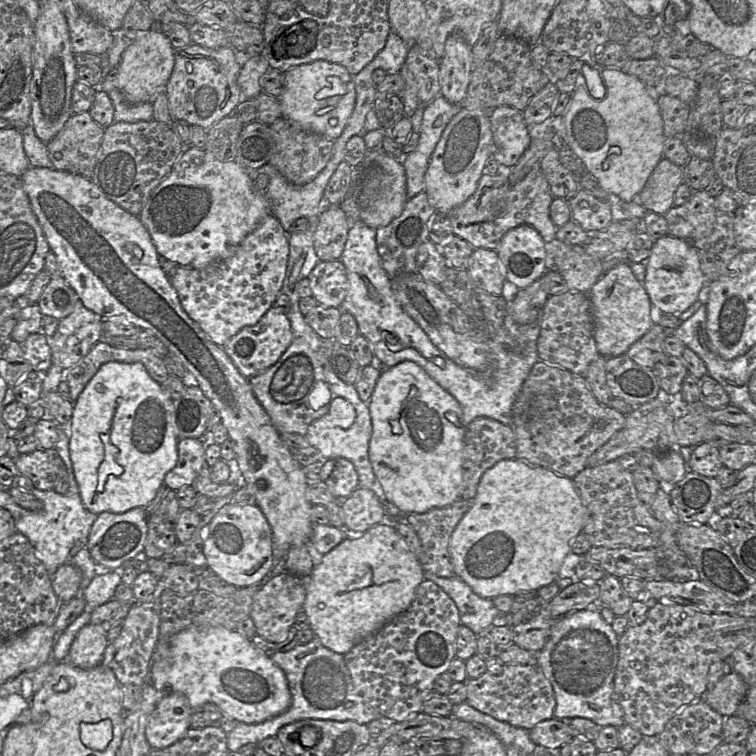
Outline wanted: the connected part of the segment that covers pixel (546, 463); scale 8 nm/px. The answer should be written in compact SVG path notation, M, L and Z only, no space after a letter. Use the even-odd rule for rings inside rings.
M539 360L523 382L512 409L512 424L506 426L512 429L515 436L516 457L574 478L587 467L588 458L625 426L625 421L626 415L597 401L582 376Z

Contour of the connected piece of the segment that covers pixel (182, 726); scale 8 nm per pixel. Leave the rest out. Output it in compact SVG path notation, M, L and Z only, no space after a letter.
M170 692L149 715L145 735L153 749L167 748L180 740L190 729L194 710L181 693Z

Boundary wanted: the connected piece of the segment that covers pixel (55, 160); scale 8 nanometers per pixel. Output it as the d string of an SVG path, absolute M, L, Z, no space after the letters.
M89 112L73 113L62 130L46 144L52 168L91 179L104 131Z

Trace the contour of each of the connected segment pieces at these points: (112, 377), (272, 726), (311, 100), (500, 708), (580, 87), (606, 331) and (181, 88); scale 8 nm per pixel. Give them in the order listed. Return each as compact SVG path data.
M140 362L104 363L73 407L69 454L83 505L92 513L145 508L178 460L174 402Z
M315 637L305 645L298 644L287 652L277 651L271 660L280 667L287 678L292 697L290 707L283 713L257 724L236 723L227 735L229 751L238 752L246 744L259 744L269 738L276 737L285 725L303 719L322 719L333 721L355 721L367 725L369 722L383 718L364 699L356 694L351 674L343 655L322 645Z
M325 60L291 68L285 74L285 89L278 98L284 118L303 129L337 139L343 132L356 102L353 76L340 64Z
M504 664L502 674L499 676L491 675L486 671L476 679L467 679L466 688L465 703L515 727L530 731L539 722L554 716L556 699L553 687L538 664Z
M604 67L600 72L606 87L606 95L601 100L596 100L590 95L582 72L577 76L575 90L571 94L571 103L563 116L568 146L606 192L616 195L623 202L638 200L638 195L663 158L666 138L660 109L648 92L648 87L637 77L618 68Z
M630 263L616 265L593 285L588 297L594 323L594 340L597 351L605 358L627 352L654 324L651 319L652 303L643 286L634 276Z
M192 43L175 50L175 65L165 88L174 120L183 120L190 126L198 125L207 130L231 115L242 99L237 83L240 69L235 50L229 45L210 49Z

